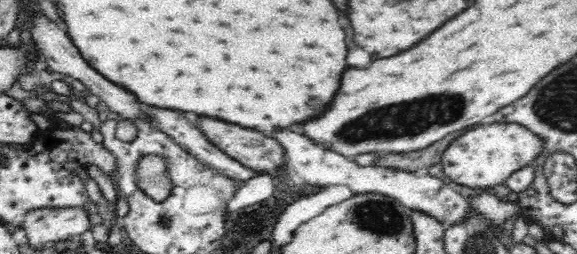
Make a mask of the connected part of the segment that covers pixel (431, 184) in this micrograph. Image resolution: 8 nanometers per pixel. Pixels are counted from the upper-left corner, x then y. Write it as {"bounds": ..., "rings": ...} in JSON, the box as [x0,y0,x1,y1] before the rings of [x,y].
{"bounds":[277,131,468,227],"rings":[[[279,131],[277,139],[283,143],[289,156],[289,167],[291,173],[295,173],[309,185],[319,185],[321,188],[335,185],[347,185],[357,194],[378,194],[398,200],[403,206],[411,210],[421,210],[435,216],[439,222],[447,227],[457,223],[468,213],[468,203],[457,191],[453,191],[445,181],[430,176],[429,174],[403,172],[385,166],[363,167],[351,158],[333,150],[317,147],[307,137],[299,137],[293,131]]]}

